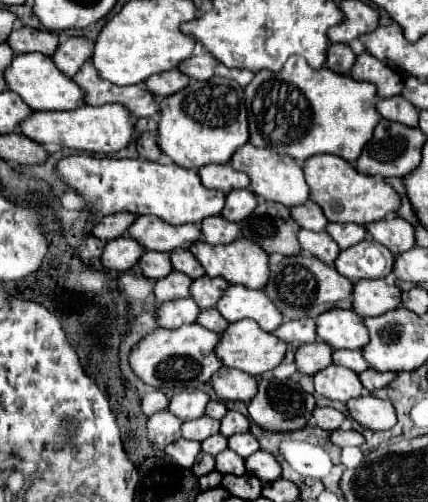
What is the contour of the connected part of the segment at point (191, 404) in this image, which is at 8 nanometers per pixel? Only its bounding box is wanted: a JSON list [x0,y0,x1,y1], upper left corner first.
[168,391,210,421]

